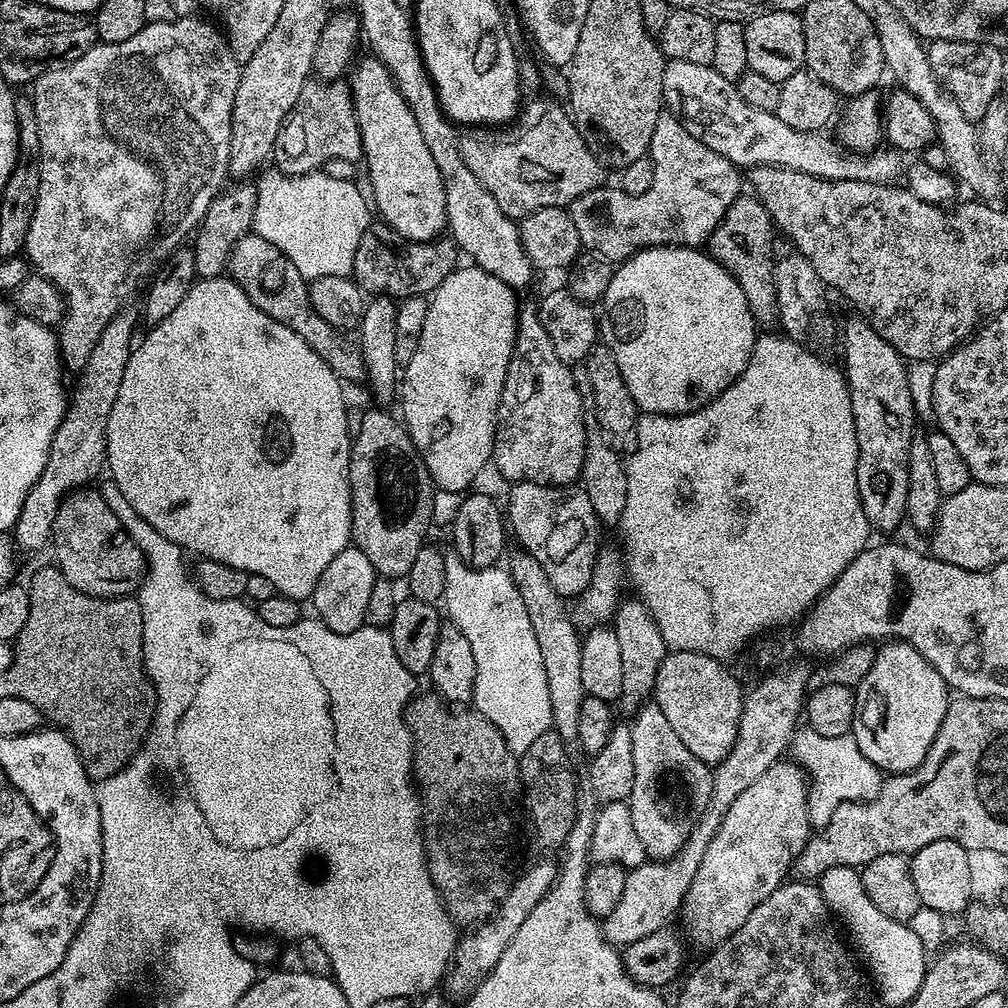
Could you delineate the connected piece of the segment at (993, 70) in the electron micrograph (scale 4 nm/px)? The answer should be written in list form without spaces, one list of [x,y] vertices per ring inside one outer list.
[[[933,40],[927,45],[928,61],[934,74],[940,79],[940,87],[949,92],[962,106],[962,114],[973,122],[978,122],[986,114],[986,109],[997,99],[1000,79],[1004,76],[1004,56],[1001,49],[974,42],[946,42]]]

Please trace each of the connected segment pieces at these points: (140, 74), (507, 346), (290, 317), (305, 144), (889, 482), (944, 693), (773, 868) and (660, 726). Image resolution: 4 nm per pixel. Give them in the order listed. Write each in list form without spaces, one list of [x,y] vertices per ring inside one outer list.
[[[183,18],[157,24],[147,23],[127,42],[97,42],[90,50],[86,50],[86,54],[82,54],[82,58],[74,58],[74,62],[49,68],[34,81],[30,99],[34,114],[38,118],[40,181],[38,206],[34,206],[34,218],[30,222],[30,234],[26,236],[24,252],[29,265],[64,295],[64,319],[58,325],[58,339],[60,358],[65,369],[79,370],[86,366],[86,358],[90,358],[90,350],[94,350],[102,330],[106,330],[106,326],[115,316],[121,315],[123,308],[120,307],[124,300],[130,299],[135,294],[136,287],[140,283],[143,285],[153,275],[157,265],[181,247],[187,241],[184,240],[187,236],[189,239],[195,233],[212,201],[221,195],[226,184],[224,179],[229,179],[232,111],[234,94],[238,94],[242,64],[232,53],[223,31],[218,30],[215,23],[212,24],[207,24],[204,20]]]
[[[458,266],[431,292],[418,351],[402,368],[402,423],[408,429],[408,436],[420,451],[433,485],[439,490],[461,494],[467,493],[475,485],[472,483],[479,478],[484,467],[489,467],[492,459],[496,411],[514,350],[518,315],[517,289],[494,278],[494,274],[486,270],[467,267]]]
[[[255,234],[244,236],[232,248],[226,272],[238,286],[242,286],[242,290],[246,290],[246,296],[250,302],[254,302],[254,306],[258,306],[258,310],[262,310],[262,314],[297,332],[332,367],[341,381],[365,379],[364,359],[359,343],[355,339],[347,340],[344,337],[347,335],[341,334],[316,313],[308,297],[309,281],[298,274],[298,266],[294,266],[294,262],[290,262],[290,258],[286,258],[278,246]]]
[[[309,82],[302,94],[298,94],[298,102],[294,102],[290,114],[284,119],[284,125],[280,127],[274,149],[275,167],[285,176],[304,176],[307,172],[323,169],[324,164],[334,158],[346,158],[356,162],[363,155],[364,143],[356,121],[356,105],[349,85],[344,82]]]
[[[863,318],[843,321],[844,364],[850,406],[858,438],[858,498],[869,525],[880,532],[892,532],[905,523],[906,490],[910,486],[908,459],[918,415],[907,382],[909,365]]]
[[[890,640],[876,648],[874,664],[854,691],[856,717],[851,735],[858,742],[858,750],[881,773],[913,772],[926,758],[942,726],[942,718],[946,718],[950,689],[942,674],[914,646],[904,640]]]
[[[781,758],[774,766],[762,774],[726,810],[726,814],[720,818],[720,828],[710,838],[710,846],[706,846],[706,854],[702,854],[702,866],[698,866],[698,874],[694,874],[694,882],[690,882],[690,890],[686,890],[683,905],[678,913],[679,919],[684,919],[683,931],[688,931],[687,939],[697,944],[703,950],[711,950],[720,944],[750,914],[754,914],[754,906],[766,902],[774,890],[789,879],[792,863],[802,854],[810,835],[808,823],[808,793],[810,791],[809,781],[806,773],[799,764],[788,758]]]
[[[645,702],[636,709],[630,727],[634,738],[634,786],[626,803],[630,806],[630,822],[634,822],[634,830],[642,841],[644,854],[648,860],[669,860],[690,838],[694,826],[704,817],[709,804],[712,803],[712,772],[709,765],[702,763],[682,743],[682,738],[674,734],[666,714],[655,702]]]

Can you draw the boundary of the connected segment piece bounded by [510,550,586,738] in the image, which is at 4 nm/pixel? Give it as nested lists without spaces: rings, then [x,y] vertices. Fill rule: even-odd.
[[[517,552],[510,571],[512,581],[518,586],[518,594],[522,594],[522,606],[526,606],[526,614],[530,614],[530,626],[534,630],[534,638],[538,638],[538,650],[542,650],[542,666],[546,666],[546,686],[550,690],[552,728],[559,736],[576,738],[580,735],[580,711],[586,695],[582,686],[582,636],[576,633],[576,624],[564,605],[567,604],[565,597],[550,586],[546,570],[538,566],[529,552]]]

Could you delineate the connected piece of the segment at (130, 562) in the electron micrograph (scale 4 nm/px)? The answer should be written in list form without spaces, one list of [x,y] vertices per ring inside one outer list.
[[[95,487],[78,488],[67,496],[54,514],[50,552],[56,555],[55,567],[82,594],[91,596],[132,596],[144,580],[146,565],[139,546],[128,537],[114,510],[106,506]]]

